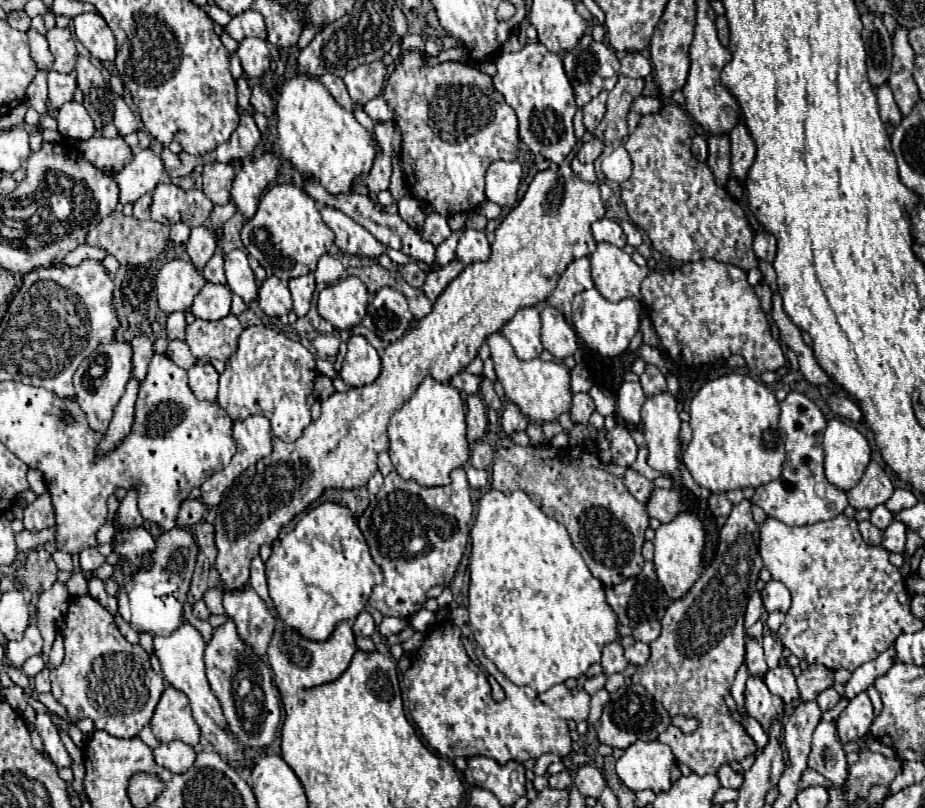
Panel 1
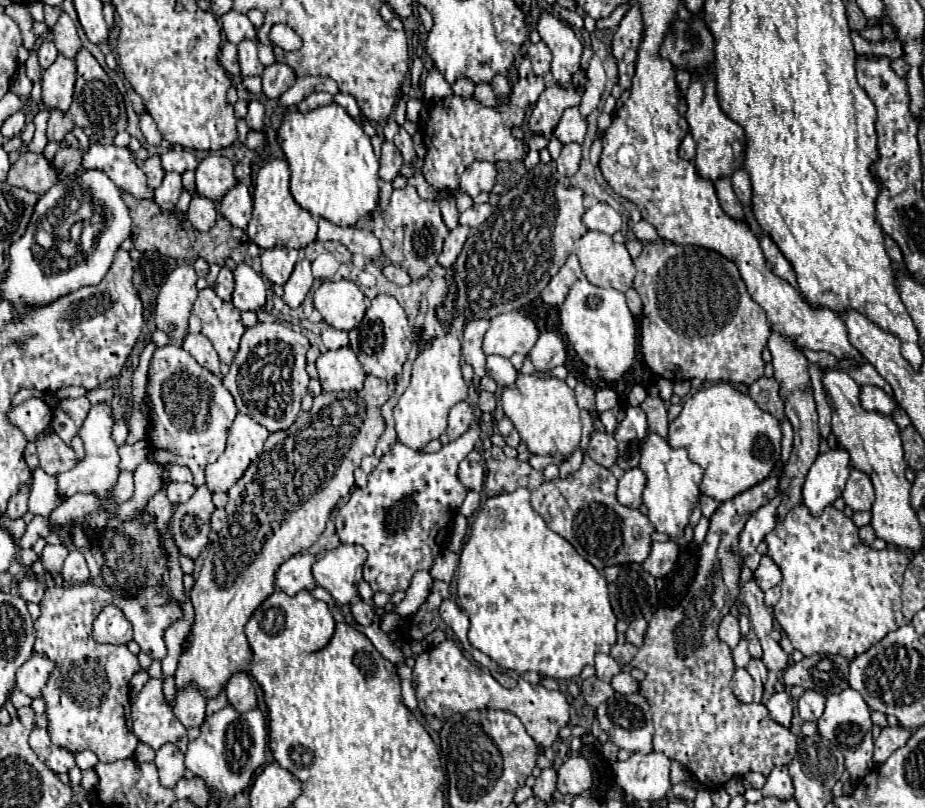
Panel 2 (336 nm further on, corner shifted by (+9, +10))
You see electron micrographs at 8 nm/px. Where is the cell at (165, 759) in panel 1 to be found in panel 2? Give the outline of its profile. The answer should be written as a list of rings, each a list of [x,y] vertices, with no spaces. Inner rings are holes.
[[[162,745],[156,751],[156,767],[158,767],[158,777],[164,787],[174,787],[182,777],[184,777],[184,753],[176,749],[176,745]]]

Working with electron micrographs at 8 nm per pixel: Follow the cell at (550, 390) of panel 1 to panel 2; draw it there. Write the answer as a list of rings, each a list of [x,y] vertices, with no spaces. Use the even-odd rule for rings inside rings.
[[[540,373],[518,375],[516,385],[502,391],[502,407],[522,441],[528,445],[530,453],[552,455],[560,461],[566,461],[580,447],[580,407],[576,405],[574,391],[564,381],[556,377],[542,377]]]

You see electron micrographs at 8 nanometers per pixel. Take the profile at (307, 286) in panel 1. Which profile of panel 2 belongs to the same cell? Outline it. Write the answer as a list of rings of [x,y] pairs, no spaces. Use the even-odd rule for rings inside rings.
[[[300,259],[296,263],[290,279],[284,285],[284,295],[282,295],[284,303],[290,305],[292,309],[296,309],[304,301],[304,297],[308,295],[312,283],[314,283],[314,275],[312,275],[312,269],[310,269],[310,261]]]

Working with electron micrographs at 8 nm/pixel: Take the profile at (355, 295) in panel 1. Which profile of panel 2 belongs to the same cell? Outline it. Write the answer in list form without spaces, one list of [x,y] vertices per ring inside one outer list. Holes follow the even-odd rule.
[[[348,279],[324,281],[314,293],[314,307],[330,327],[350,331],[360,325],[366,313],[366,297]]]

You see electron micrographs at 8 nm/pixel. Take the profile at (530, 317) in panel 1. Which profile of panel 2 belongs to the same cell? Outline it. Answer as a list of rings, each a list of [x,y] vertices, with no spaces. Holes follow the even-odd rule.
[[[518,311],[492,317],[490,329],[484,335],[484,355],[512,357],[514,353],[528,355],[538,341],[538,329],[534,321]]]

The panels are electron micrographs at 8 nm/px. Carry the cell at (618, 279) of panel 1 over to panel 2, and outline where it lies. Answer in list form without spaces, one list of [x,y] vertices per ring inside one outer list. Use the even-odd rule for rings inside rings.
[[[588,231],[576,243],[576,255],[588,281],[596,287],[612,287],[626,293],[634,281],[634,265],[628,249],[612,241],[610,235]]]

